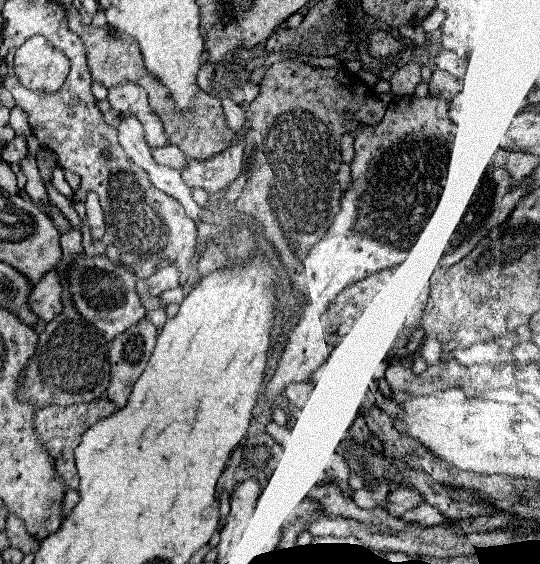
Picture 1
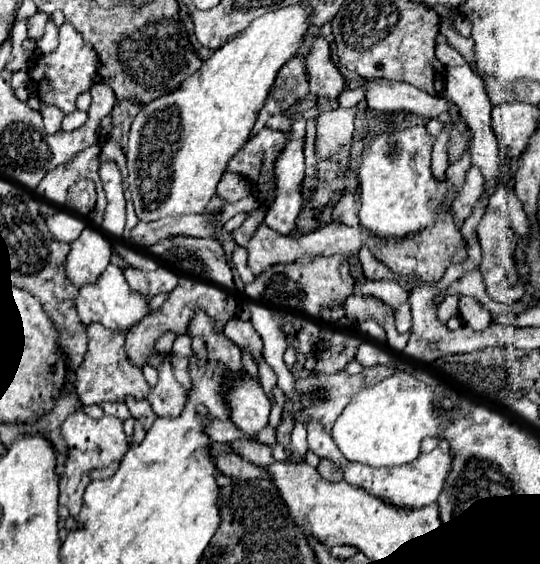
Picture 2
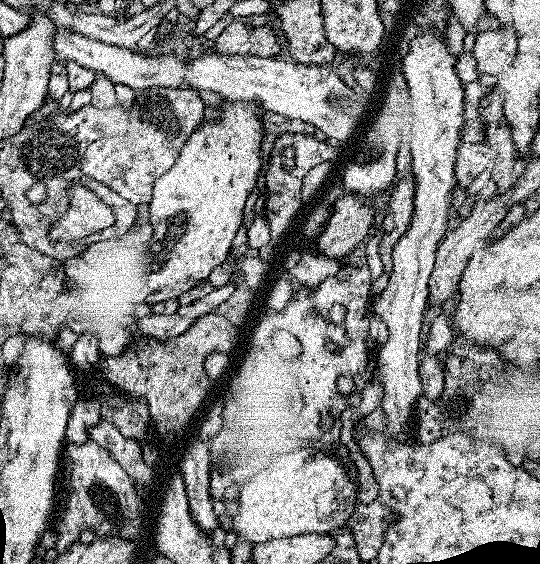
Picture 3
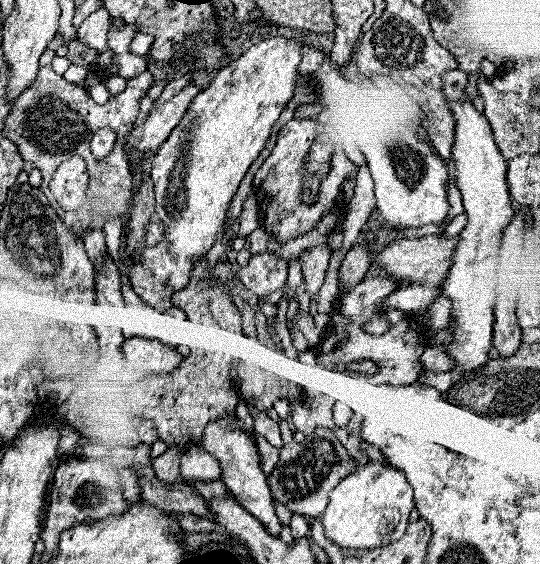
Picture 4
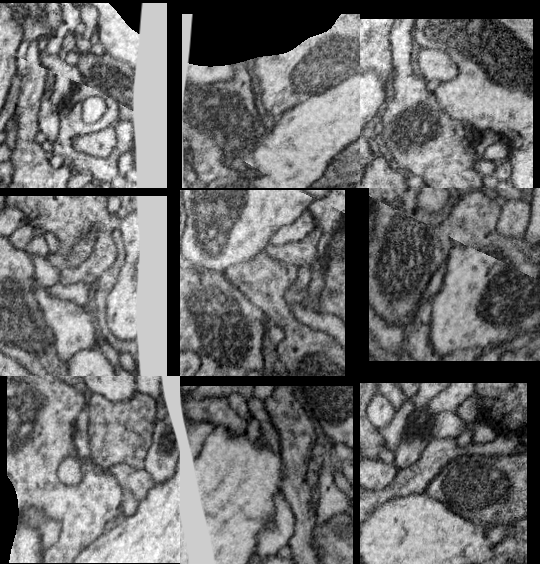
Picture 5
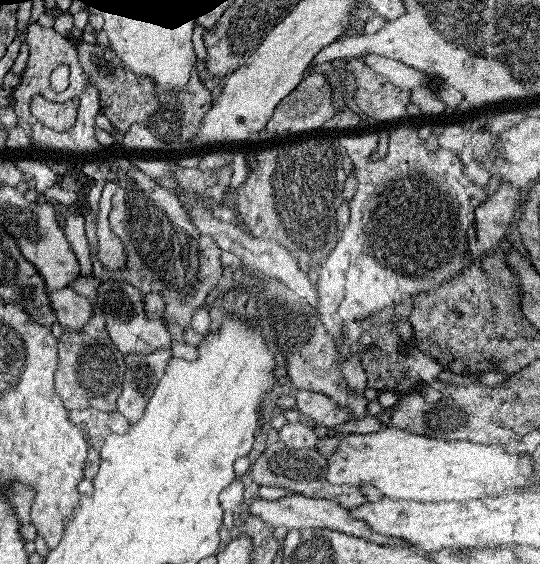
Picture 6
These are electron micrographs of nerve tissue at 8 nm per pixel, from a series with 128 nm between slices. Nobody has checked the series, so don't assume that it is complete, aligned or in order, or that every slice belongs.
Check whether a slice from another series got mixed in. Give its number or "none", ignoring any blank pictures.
none

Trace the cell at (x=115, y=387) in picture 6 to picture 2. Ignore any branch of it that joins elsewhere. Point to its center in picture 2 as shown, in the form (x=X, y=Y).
(x=107, y=375)

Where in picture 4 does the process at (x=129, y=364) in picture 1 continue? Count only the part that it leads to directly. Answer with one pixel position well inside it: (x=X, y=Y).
(x=167, y=466)

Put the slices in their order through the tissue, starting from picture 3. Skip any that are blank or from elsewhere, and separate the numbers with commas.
3, 4, 2, 5, 6, 1

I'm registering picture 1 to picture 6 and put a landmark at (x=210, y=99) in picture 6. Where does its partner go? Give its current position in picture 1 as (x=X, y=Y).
(x=208, y=63)

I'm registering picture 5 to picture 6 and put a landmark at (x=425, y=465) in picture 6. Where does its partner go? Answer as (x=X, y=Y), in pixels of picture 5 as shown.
(x=450, y=531)

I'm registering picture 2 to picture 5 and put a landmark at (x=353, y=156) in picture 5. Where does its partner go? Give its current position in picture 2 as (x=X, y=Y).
(x=303, y=67)

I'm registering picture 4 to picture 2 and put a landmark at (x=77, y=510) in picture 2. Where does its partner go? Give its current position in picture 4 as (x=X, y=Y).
(x=56, y=545)

